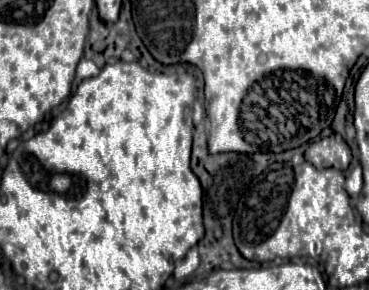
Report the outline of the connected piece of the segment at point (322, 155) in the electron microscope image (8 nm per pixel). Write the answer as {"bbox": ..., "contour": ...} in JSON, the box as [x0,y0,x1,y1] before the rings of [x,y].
{"bbox":[304,135,352,171],"contour":[[[334,135],[312,143],[304,157],[314,167],[336,167],[342,171],[346,171],[352,161],[352,153],[350,153],[350,147],[346,145],[346,141],[340,137],[334,137]]]}

